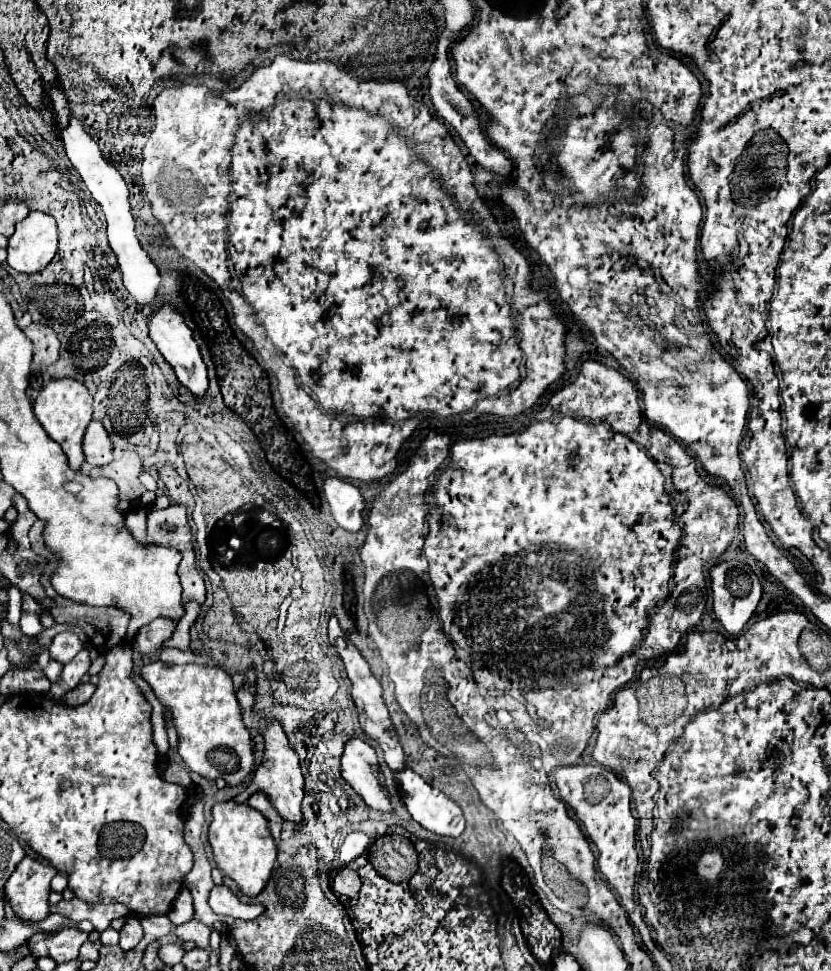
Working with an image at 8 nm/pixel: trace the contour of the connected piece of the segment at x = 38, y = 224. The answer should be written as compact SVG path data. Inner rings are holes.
M30 212L18 222L8 240L8 266L16 272L34 274L44 270L58 250L56 222L44 212Z

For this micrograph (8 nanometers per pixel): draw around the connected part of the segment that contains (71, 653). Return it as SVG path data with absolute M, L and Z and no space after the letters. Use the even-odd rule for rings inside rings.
M62 632L58 634L52 644L50 644L50 656L60 662L60 664L66 664L70 662L78 652L82 650L82 642L78 640L76 634L72 632Z

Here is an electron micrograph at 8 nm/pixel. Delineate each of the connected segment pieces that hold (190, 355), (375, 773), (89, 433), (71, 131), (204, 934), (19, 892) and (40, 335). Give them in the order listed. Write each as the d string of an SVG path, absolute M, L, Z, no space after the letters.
M166 304L162 306L160 310L156 310L148 322L148 328L150 328L150 338L156 342L158 350L162 352L162 356L166 358L166 362L174 368L178 380L194 394L194 396L206 396L208 394L208 368L200 356L200 350L198 350L198 344L194 342L192 338L192 330L186 326L182 314Z
M352 738L342 754L342 778L364 798L364 802L378 812L392 812L392 800L386 788L380 784L380 768L374 748Z
M92 420L92 424L84 434L82 446L88 466L106 466L112 462L112 440L102 422Z
M74 114L70 116L70 124L66 128L56 130L56 136L64 142L64 150L66 150L68 160L72 162L72 166L82 176L82 180L88 186L88 190L92 192L94 200L102 206L102 212L104 212L106 222L108 222L108 242L110 242L110 248L114 250L114 254L118 258L118 268L120 268L122 282L124 282L128 294L134 296L136 304L142 306L142 308L154 304L154 300L158 296L158 290L162 286L162 276L160 276L158 266L152 262L152 258L142 248L140 240L136 238L134 218L130 214L130 204L128 204L126 182L122 180L120 172L104 160L98 144L86 134L86 130L82 128L82 122Z
M190 920L186 924L176 926L174 934L178 936L178 940L190 940L196 944L196 948L208 948L208 940L210 940L210 928L198 920Z
M26 856L4 886L4 894L16 916L24 920L46 920L50 914L50 880L56 874L52 866Z
M32 322L30 326L24 328L24 334L34 344L32 370L34 372L42 372L42 370L50 368L58 360L58 350L60 350L60 342L56 338L56 332L50 326Z

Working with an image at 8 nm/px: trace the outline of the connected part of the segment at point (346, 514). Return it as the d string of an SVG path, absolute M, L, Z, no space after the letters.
M326 476L322 482L322 490L338 526L350 532L358 532L362 528L360 512L364 508L364 498L360 490L336 476Z

